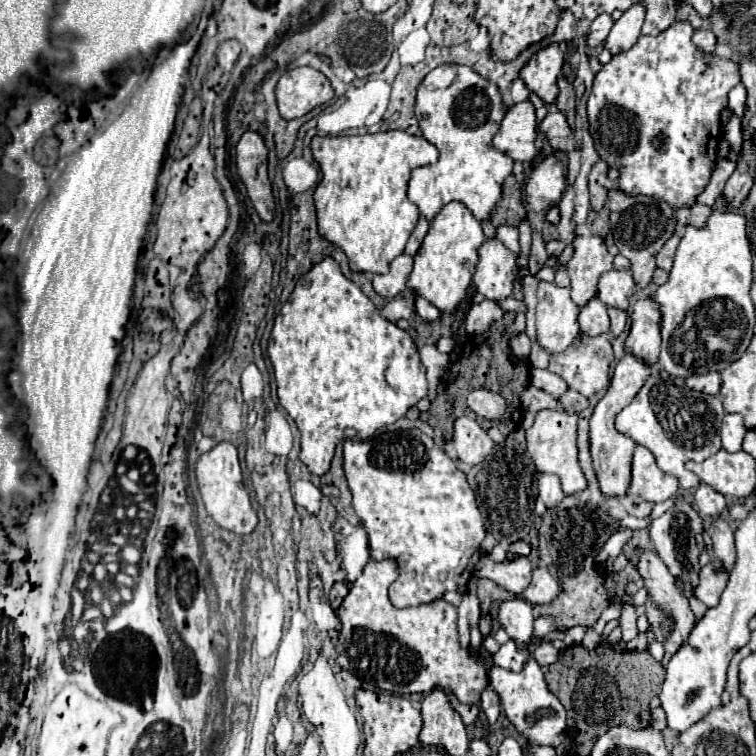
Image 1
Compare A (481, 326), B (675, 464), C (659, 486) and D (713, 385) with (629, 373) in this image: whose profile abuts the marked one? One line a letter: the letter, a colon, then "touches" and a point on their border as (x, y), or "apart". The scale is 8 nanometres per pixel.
A: apart
B: touches (626, 406)
C: touches (630, 467)
D: apart

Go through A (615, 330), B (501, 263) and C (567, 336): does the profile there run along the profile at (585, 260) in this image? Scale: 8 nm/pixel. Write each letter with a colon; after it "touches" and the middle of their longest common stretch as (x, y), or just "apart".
A: apart
B: apart
C: touches (572, 298)

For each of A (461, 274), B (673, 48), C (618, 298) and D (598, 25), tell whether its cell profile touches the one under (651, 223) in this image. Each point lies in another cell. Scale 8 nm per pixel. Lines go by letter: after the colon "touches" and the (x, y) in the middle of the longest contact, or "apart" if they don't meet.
A: apart
B: touches (648, 196)
C: touches (633, 277)
D: apart

